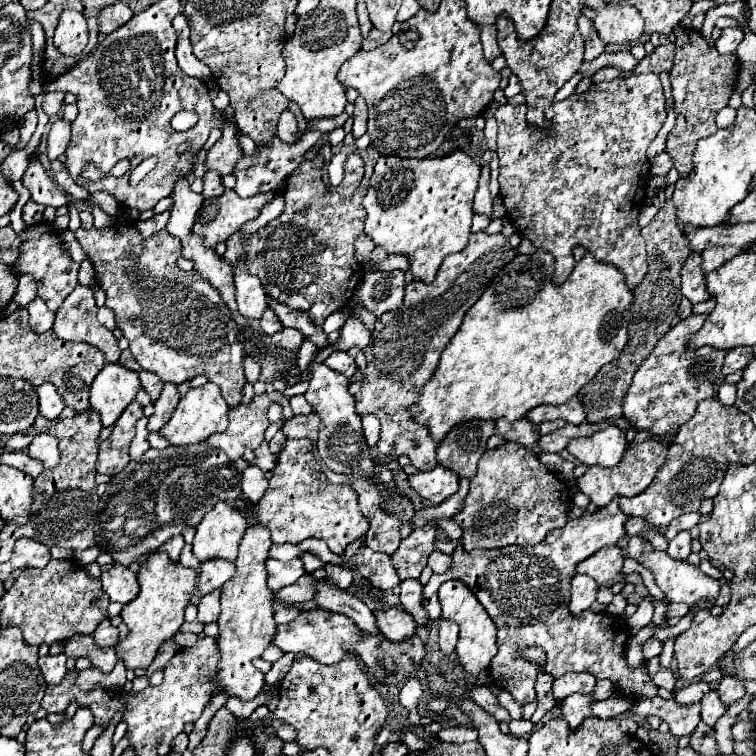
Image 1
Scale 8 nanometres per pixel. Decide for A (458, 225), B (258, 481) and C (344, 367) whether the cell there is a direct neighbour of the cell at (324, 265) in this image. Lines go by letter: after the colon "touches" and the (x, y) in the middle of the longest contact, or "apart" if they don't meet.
A: touches (366, 194)
B: apart
C: apart

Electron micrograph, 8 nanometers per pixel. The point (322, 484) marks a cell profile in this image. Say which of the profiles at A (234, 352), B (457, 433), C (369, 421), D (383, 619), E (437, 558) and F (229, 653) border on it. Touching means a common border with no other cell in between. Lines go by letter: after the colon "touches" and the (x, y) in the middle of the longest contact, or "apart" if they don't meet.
A: apart
B: apart
C: apart
D: apart
E: apart
F: touches (266, 527)

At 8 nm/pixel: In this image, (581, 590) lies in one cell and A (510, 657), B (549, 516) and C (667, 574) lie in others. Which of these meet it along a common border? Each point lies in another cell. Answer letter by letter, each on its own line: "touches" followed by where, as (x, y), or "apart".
A: touches (569, 599)
B: apart
C: apart

